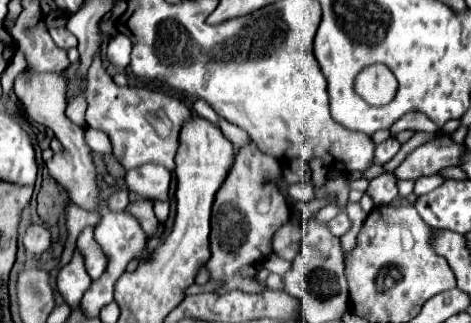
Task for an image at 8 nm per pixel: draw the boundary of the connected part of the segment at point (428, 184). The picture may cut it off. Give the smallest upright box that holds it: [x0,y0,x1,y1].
[413,175,443,197]

